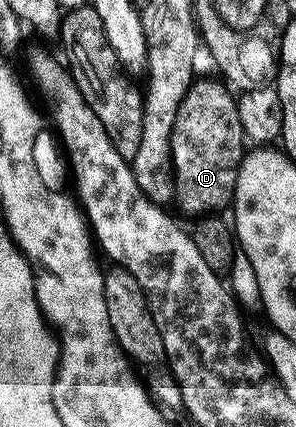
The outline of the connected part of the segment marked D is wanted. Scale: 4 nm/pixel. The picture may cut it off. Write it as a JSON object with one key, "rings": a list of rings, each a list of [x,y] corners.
{"rings":[[[201,76],[193,80],[178,107],[172,132],[172,172],[176,179],[175,204],[193,215],[220,211],[233,200],[240,163],[246,156],[246,136],[239,121],[237,98],[233,90],[223,80],[214,81],[211,76]]]}

